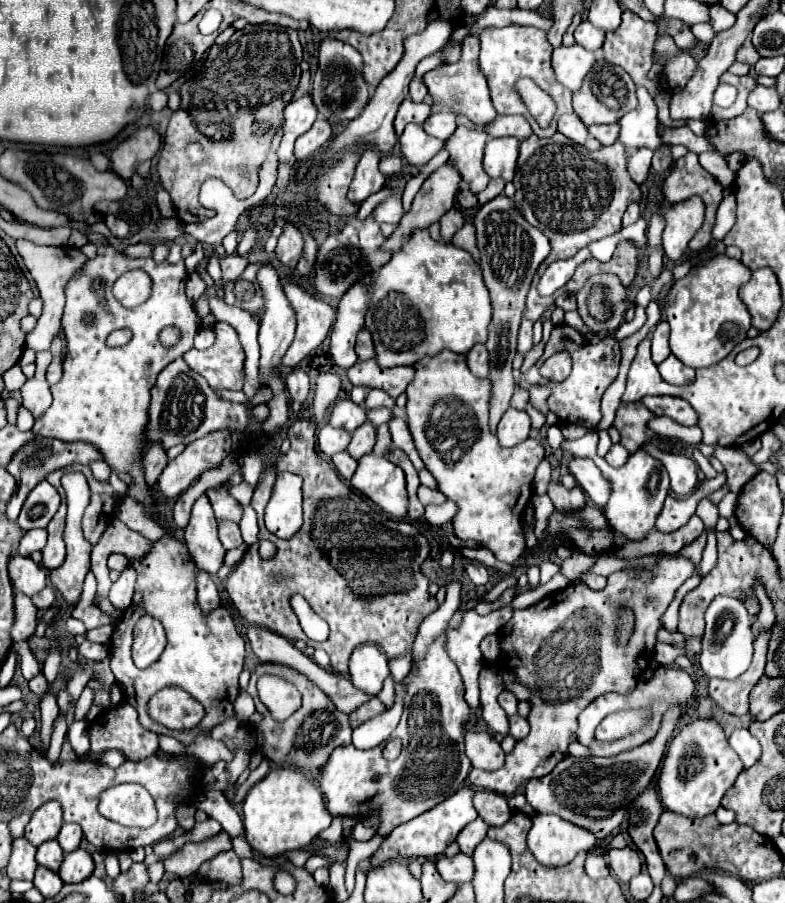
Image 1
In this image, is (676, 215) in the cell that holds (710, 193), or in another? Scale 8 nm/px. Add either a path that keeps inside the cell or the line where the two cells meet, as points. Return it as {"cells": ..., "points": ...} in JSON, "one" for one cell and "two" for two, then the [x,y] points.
{"cells":"two","points":[[667,206],[688,200],[693,196],[701,197],[706,208],[704,224],[695,236]]}

